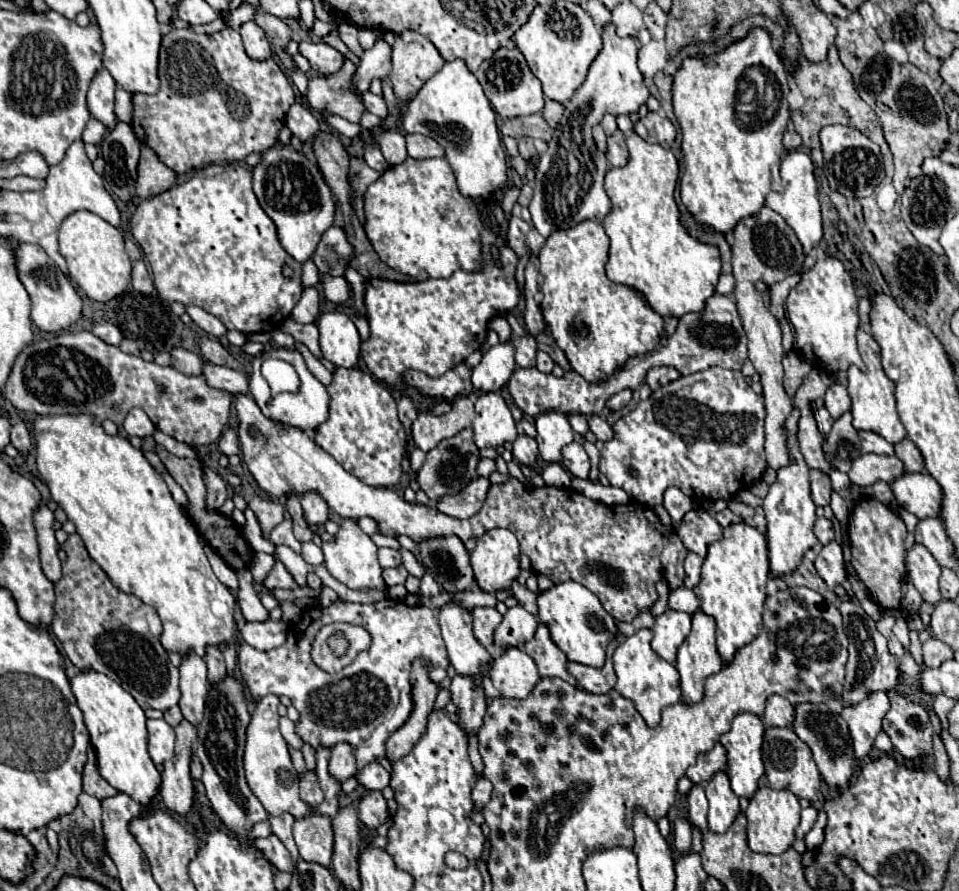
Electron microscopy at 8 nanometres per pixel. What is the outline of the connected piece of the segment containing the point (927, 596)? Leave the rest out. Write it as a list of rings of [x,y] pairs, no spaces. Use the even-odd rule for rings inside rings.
[[[916,543],[912,549],[906,551],[906,573],[924,601],[936,605],[942,599],[938,591],[940,565],[930,555],[930,551],[920,543]]]

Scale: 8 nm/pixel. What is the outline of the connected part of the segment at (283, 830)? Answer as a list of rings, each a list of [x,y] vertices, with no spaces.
[[[286,813],[286,815],[278,815],[278,817],[270,815],[268,821],[270,821],[270,827],[272,827],[272,833],[274,833],[274,835],[284,843],[284,847],[292,853],[292,859],[298,859],[298,849],[296,849],[296,843],[294,843],[294,839],[292,839],[292,825],[294,825],[296,819],[294,819],[290,813]]]

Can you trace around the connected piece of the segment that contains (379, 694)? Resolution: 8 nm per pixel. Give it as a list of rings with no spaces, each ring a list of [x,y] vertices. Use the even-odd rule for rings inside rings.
[[[338,599],[330,607],[314,607],[316,609],[302,611],[300,621],[290,625],[288,639],[282,647],[258,651],[242,643],[238,651],[240,675],[254,701],[268,693],[290,697],[292,705],[300,711],[296,733],[302,741],[310,743],[314,749],[320,745],[334,747],[340,741],[348,741],[354,747],[356,761],[360,763],[358,769],[362,769],[366,765],[364,761],[370,763],[374,759],[384,759],[386,739],[408,721],[410,711],[414,709],[410,683],[412,663],[422,657],[428,667],[448,669],[448,657],[438,625],[440,609],[424,605],[412,607],[394,599],[384,599],[372,605]],[[328,623],[358,625],[366,629],[372,639],[370,647],[360,651],[358,657],[338,673],[322,671],[310,655],[314,635],[318,635],[318,631]]]

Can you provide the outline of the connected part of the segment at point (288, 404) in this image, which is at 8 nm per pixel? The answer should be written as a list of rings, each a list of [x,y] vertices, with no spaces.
[[[276,347],[276,349],[272,349],[268,355],[274,357],[274,359],[284,359],[286,363],[290,363],[290,365],[296,369],[296,373],[298,373],[298,377],[300,377],[300,381],[302,381],[300,393],[296,393],[296,395],[276,395],[274,399],[268,399],[266,381],[260,377],[260,365],[262,365],[262,361],[264,361],[264,357],[258,355],[258,357],[254,357],[254,361],[252,361],[252,369],[254,369],[254,371],[252,371],[252,377],[250,377],[250,391],[252,391],[254,401],[258,403],[258,407],[262,409],[262,413],[264,413],[266,417],[276,419],[276,421],[282,421],[282,423],[288,423],[288,425],[294,425],[294,427],[304,429],[304,431],[314,431],[314,429],[316,429],[320,423],[324,423],[326,417],[328,417],[328,393],[326,393],[326,387],[308,371],[306,361],[304,361],[304,357],[302,357],[302,353],[300,353],[298,349],[282,349],[282,347]]]

